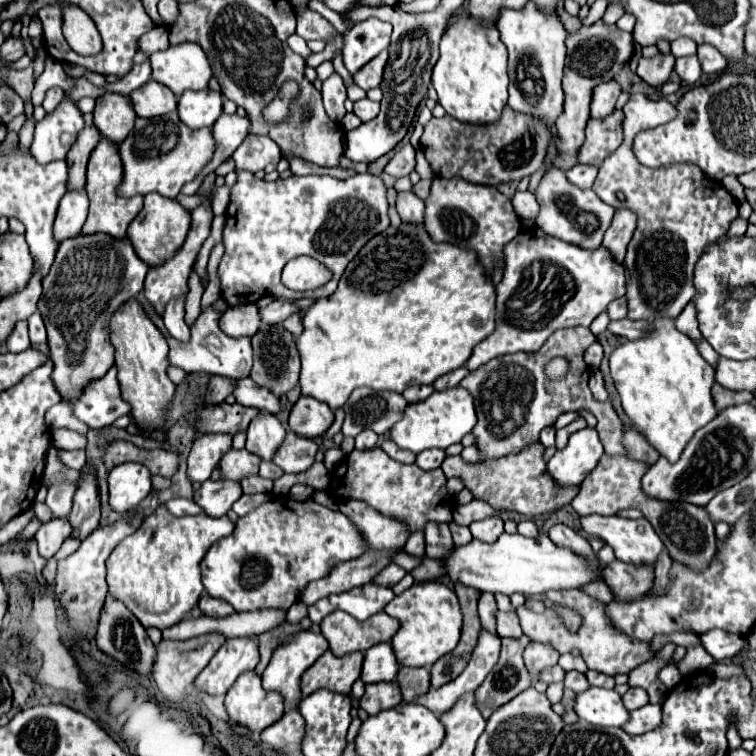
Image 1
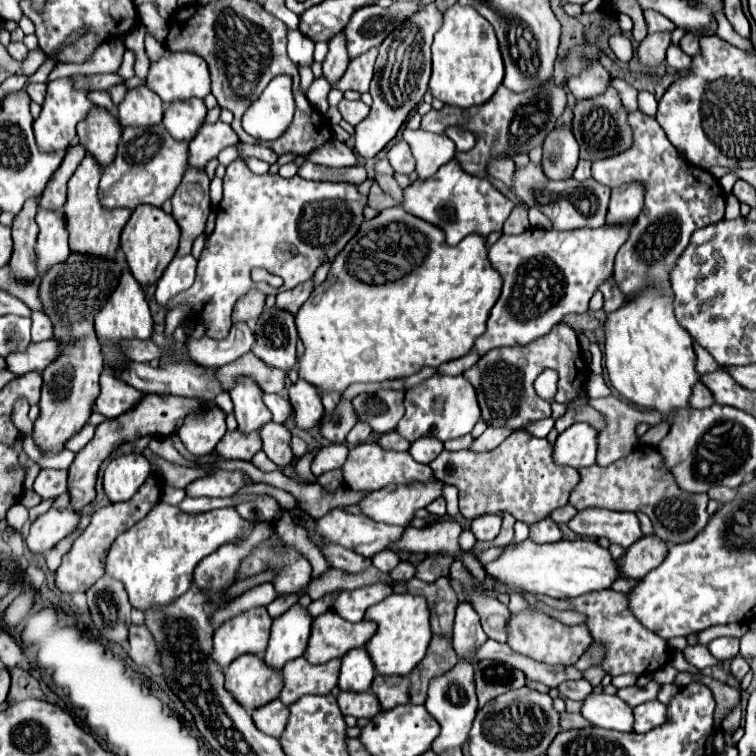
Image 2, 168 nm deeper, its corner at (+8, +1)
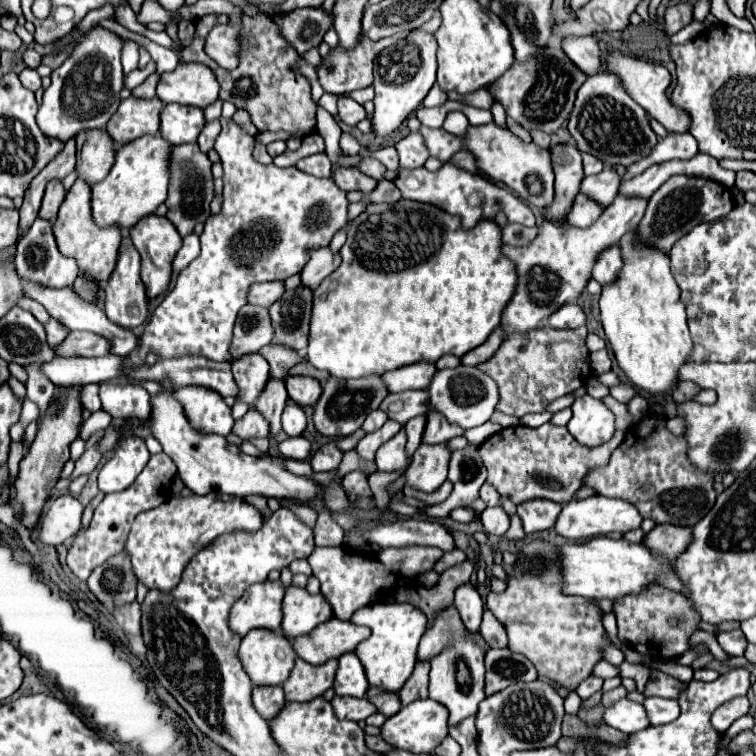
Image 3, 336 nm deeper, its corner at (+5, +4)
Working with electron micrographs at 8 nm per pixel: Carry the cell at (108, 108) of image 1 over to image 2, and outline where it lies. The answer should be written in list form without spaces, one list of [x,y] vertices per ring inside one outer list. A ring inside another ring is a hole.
[[[92,107],[88,117],[78,127],[80,143],[86,145],[86,151],[106,167],[116,155],[116,145],[120,141],[122,127],[118,119],[104,107]]]

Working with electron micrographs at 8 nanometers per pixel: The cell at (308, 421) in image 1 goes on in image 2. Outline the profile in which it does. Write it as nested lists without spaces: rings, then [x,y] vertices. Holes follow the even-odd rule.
[[[298,379],[290,387],[290,403],[294,409],[294,421],[296,421],[298,429],[308,431],[320,423],[320,419],[324,415],[324,407],[320,403],[320,395],[318,395],[316,387]]]

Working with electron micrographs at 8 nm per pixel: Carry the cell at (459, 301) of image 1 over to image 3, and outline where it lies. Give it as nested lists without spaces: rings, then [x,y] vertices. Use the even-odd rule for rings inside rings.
[[[401,198],[395,204],[373,204],[367,202],[367,208],[353,220],[349,222],[349,232],[347,232],[347,242],[341,248],[341,266],[327,276],[319,288],[315,290],[315,300],[313,300],[313,316],[311,316],[311,332],[309,332],[309,346],[307,346],[307,360],[319,368],[327,370],[331,376],[339,378],[359,378],[359,376],[369,376],[371,372],[389,372],[397,370],[407,364],[415,362],[437,362],[445,354],[455,354],[463,356],[469,350],[481,346],[487,336],[501,324],[501,314],[505,306],[511,300],[511,294],[515,292],[515,282],[517,282],[517,272],[513,260],[501,254],[501,228],[495,224],[495,220],[479,220],[479,224],[471,230],[465,230],[461,226],[461,218],[453,216],[449,212],[443,212],[441,208],[433,204],[423,204],[415,200],[405,200]]]

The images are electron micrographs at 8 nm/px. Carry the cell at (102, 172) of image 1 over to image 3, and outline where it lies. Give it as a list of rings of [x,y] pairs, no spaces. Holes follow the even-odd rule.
[[[75,180],[75,184],[71,186],[71,190],[67,192],[57,222],[53,224],[53,234],[59,246],[59,252],[63,256],[75,258],[77,266],[85,272],[83,276],[91,282],[107,282],[115,262],[117,262],[117,254],[119,254],[119,244],[121,244],[121,232],[119,228],[107,228],[107,230],[99,230],[99,226],[91,220],[91,186],[83,180]]]

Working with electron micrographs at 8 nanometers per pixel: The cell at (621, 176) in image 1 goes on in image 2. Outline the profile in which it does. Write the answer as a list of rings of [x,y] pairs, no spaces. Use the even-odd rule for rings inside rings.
[[[640,109],[630,111],[628,125],[632,129],[630,149],[592,163],[592,179],[610,189],[626,183],[642,183],[644,187],[642,213],[630,227],[630,235],[620,247],[614,267],[614,281],[626,301],[638,297],[648,287],[672,295],[670,273],[682,251],[688,247],[692,233],[724,219],[724,191],[720,183],[708,171],[694,167],[680,157],[676,147],[666,139],[656,117],[650,117]]]

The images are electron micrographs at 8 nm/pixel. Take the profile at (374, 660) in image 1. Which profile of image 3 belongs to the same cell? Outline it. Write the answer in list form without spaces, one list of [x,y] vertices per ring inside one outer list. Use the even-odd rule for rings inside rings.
[[[349,652],[339,658],[339,668],[335,674],[335,684],[333,690],[337,696],[353,696],[353,698],[363,698],[367,692],[367,676],[363,672],[363,664],[359,658]]]

